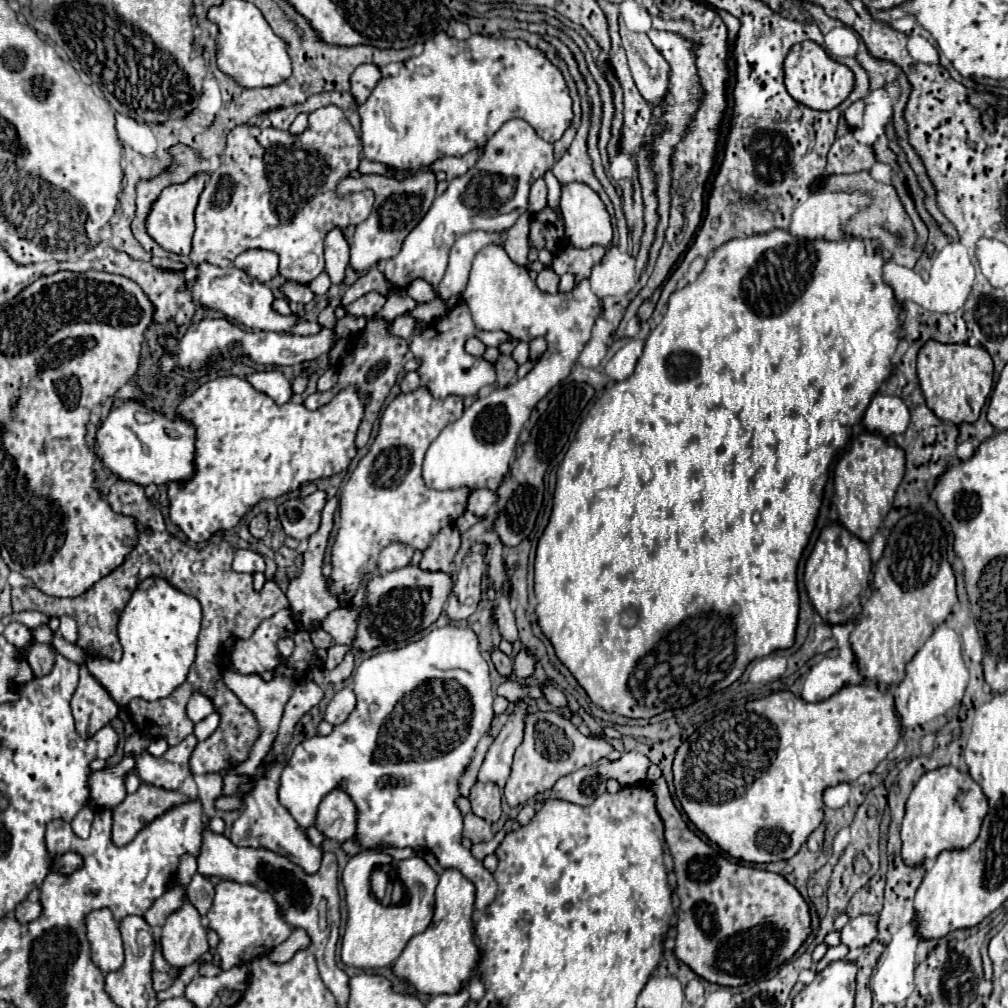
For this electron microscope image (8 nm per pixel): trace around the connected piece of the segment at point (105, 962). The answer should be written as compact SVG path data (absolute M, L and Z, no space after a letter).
M106 908L90 912L86 918L86 928L88 928L88 940L92 946L94 964L104 974L116 972L116 968L122 968L124 964L122 938L112 914Z

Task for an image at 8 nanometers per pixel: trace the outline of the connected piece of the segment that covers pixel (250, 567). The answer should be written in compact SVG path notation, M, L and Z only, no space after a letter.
M236 550L236 556L234 556L234 564L232 568L236 572L250 572L250 574L256 574L256 572L264 572L266 570L266 562L264 558L254 552L254 550Z

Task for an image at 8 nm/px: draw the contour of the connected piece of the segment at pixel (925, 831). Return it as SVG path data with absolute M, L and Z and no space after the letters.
M940 766L932 772L926 772L914 786L908 802L906 802L906 816L902 820L902 858L906 864L922 864L928 858L936 858L942 850L950 848L966 848L970 846L980 832L980 824L988 812L988 798L984 796L982 788L966 774L954 766Z

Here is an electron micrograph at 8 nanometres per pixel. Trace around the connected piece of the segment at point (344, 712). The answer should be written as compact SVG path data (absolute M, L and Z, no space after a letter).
M342 688L342 690L332 698L332 702L328 704L324 720L330 722L332 726L342 724L342 722L352 714L354 708L356 708L356 694L352 692L352 688Z

